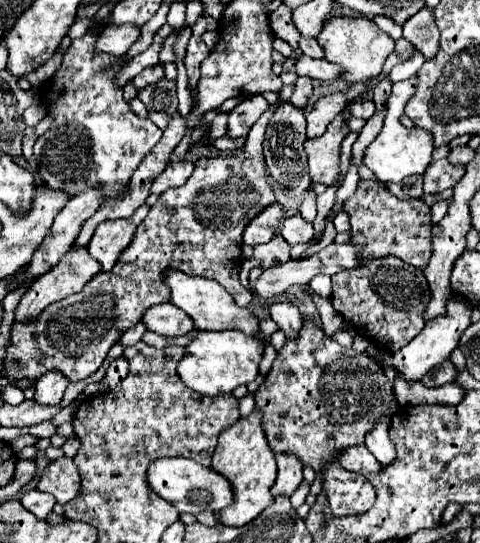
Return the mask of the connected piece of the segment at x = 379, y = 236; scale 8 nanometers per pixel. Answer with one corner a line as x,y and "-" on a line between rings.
359,180
355,194
345,200
343,210
351,218
351,240
359,246
359,264
395,254
411,266
427,266
431,258
431,210
421,198
401,200
379,180

